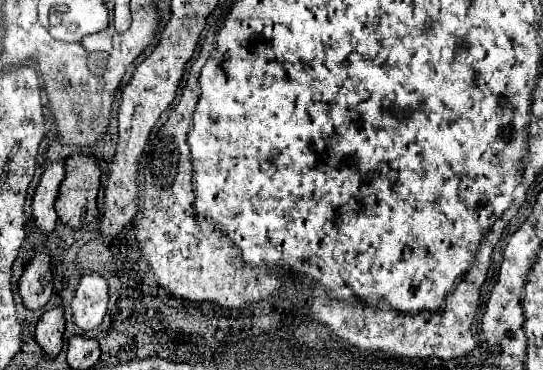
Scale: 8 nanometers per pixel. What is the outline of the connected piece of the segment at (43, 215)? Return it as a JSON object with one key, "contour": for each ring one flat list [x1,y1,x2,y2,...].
{"contour":[[64,161,50,163,42,175,40,185,36,187,34,199,32,199,32,215,34,223,40,233,50,235,54,231,54,225,58,221,54,201,58,197,58,189,64,177]]}

